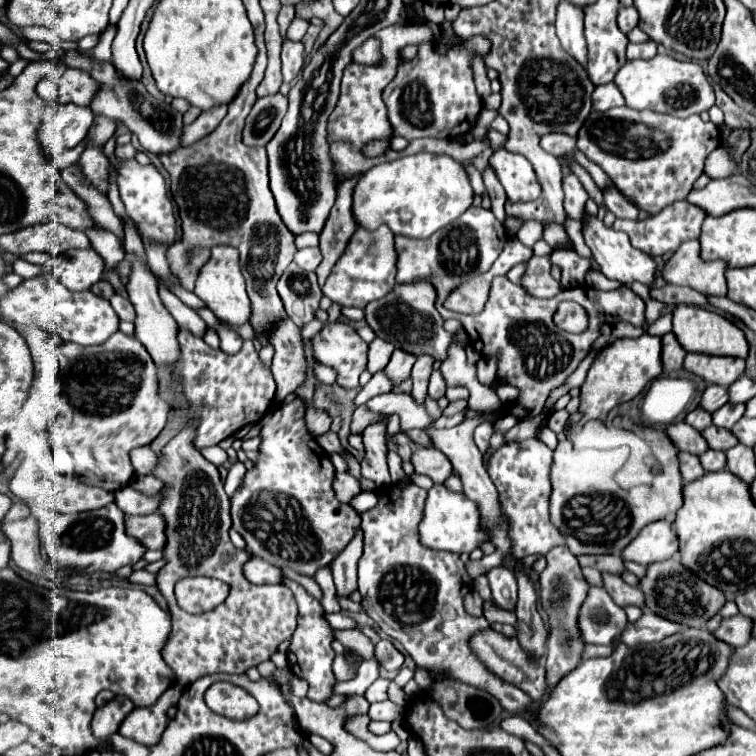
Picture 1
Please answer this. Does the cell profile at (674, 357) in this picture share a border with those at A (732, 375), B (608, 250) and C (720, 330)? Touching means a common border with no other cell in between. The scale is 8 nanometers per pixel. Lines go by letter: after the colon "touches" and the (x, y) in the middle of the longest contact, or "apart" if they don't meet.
A: touches (683, 362)
B: apart
C: touches (679, 341)

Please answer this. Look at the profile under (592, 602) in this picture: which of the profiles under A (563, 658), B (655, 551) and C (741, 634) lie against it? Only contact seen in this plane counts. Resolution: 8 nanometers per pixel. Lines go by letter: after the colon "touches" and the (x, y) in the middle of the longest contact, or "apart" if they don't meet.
A: touches (578, 613)
B: apart
C: apart

